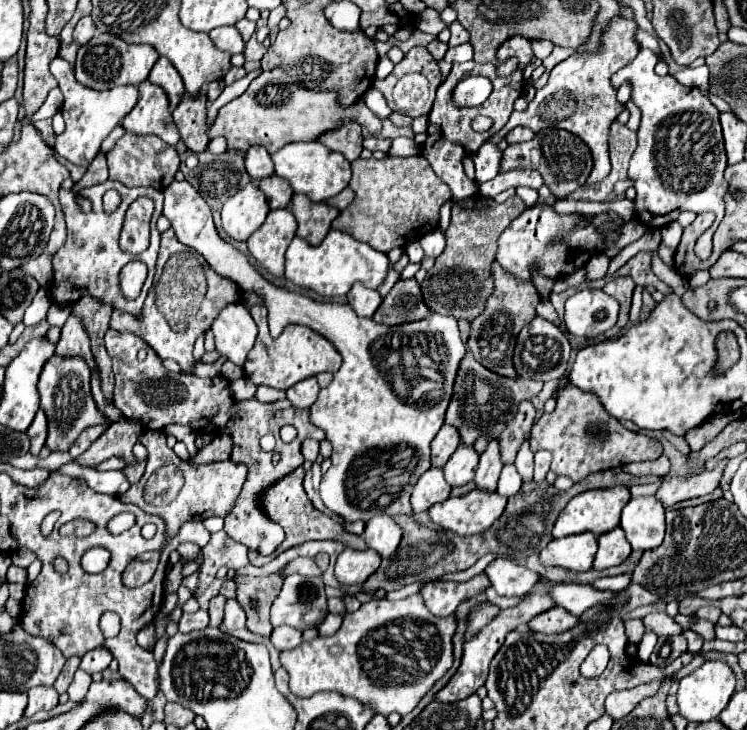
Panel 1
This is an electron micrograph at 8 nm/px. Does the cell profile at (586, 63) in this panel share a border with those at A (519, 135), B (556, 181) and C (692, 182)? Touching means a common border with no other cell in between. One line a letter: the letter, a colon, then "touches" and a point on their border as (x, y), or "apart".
A: touches (520, 126)
B: touches (580, 139)
C: touches (622, 67)

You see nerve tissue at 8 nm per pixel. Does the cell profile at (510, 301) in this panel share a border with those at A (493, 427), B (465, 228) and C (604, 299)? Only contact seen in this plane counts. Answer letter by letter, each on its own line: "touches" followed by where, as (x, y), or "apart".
A: touches (488, 368)
B: touches (489, 295)
C: apart

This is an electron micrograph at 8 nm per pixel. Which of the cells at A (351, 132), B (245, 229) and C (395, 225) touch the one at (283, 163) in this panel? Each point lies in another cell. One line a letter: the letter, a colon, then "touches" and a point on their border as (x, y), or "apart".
A: touches (333, 150)
B: apart
C: touches (351, 174)

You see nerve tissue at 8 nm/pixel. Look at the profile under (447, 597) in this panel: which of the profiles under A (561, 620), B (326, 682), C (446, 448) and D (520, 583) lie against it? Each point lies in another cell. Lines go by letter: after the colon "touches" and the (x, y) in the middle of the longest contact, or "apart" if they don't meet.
A: apart
B: touches (430, 611)
C: apart
D: touches (487, 578)

